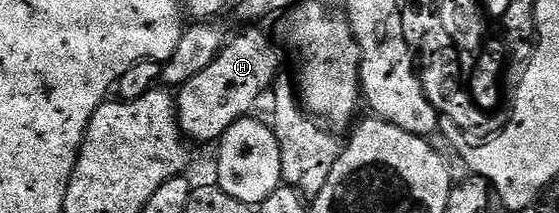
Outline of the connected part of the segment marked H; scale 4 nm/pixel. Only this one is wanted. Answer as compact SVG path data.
M250 25L238 36L227 38L214 59L192 81L177 88L178 126L187 140L217 144L222 134L238 119L247 118L262 94L267 94L272 77L279 74L278 57L268 36L258 25Z

